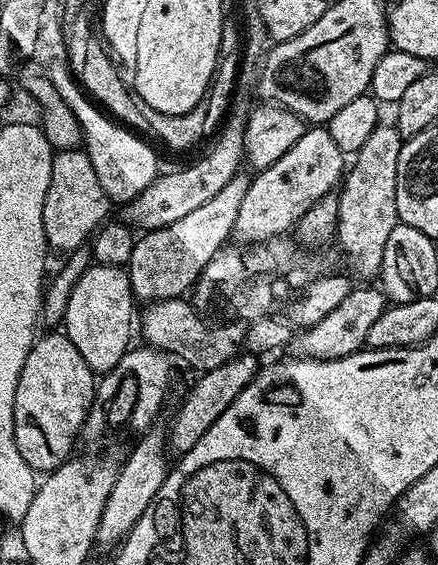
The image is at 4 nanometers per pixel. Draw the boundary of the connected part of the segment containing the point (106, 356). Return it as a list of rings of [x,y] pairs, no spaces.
[[[97,262],[81,275],[67,302],[63,330],[88,361],[94,373],[113,371],[131,347],[129,335],[135,332],[135,297],[124,267],[113,262]]]

